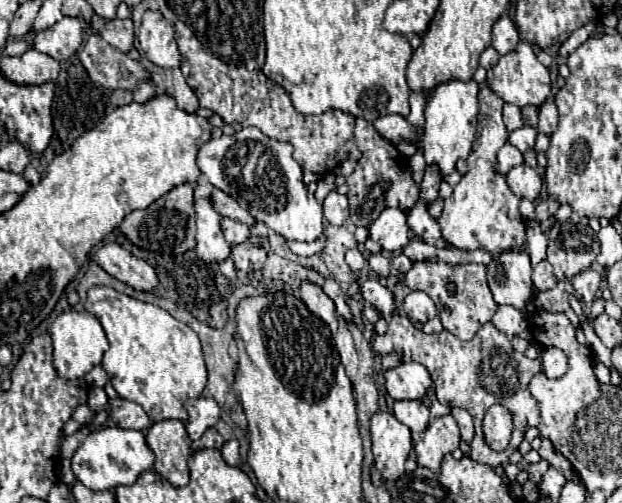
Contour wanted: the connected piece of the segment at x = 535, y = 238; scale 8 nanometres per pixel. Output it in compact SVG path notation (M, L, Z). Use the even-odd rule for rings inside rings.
M526 222L526 234L528 234L528 254L532 264L538 264L542 260L546 260L546 236L540 232L538 222Z

